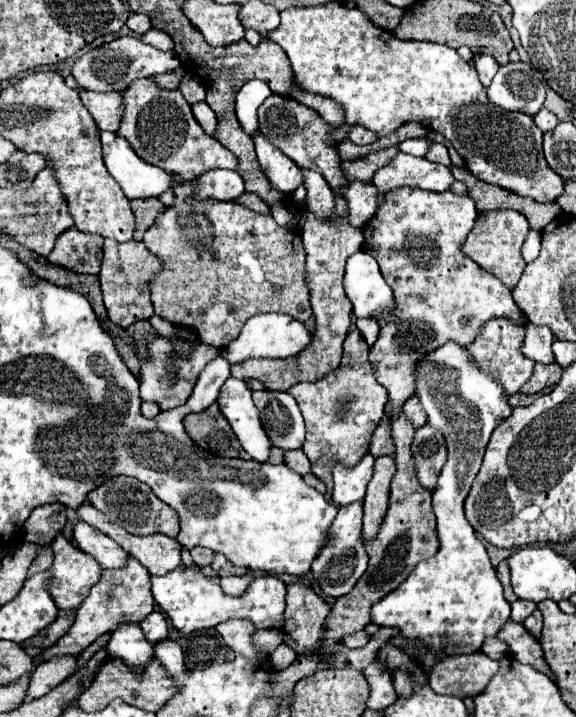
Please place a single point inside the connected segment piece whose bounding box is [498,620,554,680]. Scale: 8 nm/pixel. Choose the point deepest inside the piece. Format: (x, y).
(522, 646)

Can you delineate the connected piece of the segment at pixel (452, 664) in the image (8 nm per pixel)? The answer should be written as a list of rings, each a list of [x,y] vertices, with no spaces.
[[[482,652],[462,654],[462,656],[446,656],[438,660],[428,670],[430,688],[436,694],[450,694],[450,696],[474,696],[476,692],[484,690],[490,676],[496,674],[496,660],[488,658]]]

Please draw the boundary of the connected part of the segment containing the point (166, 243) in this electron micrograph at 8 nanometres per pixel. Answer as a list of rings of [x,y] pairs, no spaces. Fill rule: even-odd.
[[[188,182],[172,190],[176,194],[174,206],[156,218],[156,224],[146,230],[142,240],[148,252],[162,260],[162,268],[148,282],[156,314],[176,326],[190,326],[204,344],[216,348],[224,348],[224,344],[234,340],[248,316],[260,312],[284,312],[296,320],[308,320],[312,316],[310,290],[306,284],[306,252],[294,228],[280,226],[270,214],[252,212],[236,202],[232,208],[228,202],[198,200],[194,186]]]

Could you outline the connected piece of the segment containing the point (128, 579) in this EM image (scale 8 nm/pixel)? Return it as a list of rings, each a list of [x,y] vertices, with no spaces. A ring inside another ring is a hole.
[[[128,556],[126,566],[116,568],[116,570],[108,570],[108,568],[102,570],[102,576],[100,576],[98,584],[92,586],[90,594],[88,594],[88,596],[84,598],[84,602],[80,604],[80,608],[78,608],[78,612],[76,612],[76,620],[74,620],[74,624],[70,626],[70,630],[68,630],[54,646],[46,648],[46,650],[36,658],[36,662],[38,662],[38,660],[44,660],[44,658],[52,658],[52,656],[64,656],[64,654],[74,654],[74,656],[78,656],[78,654],[80,654],[86,646],[90,646],[98,636],[116,630],[116,628],[118,628],[120,624],[124,624],[124,622],[140,622],[140,620],[144,620],[144,616],[148,616],[152,610],[154,610],[154,598],[152,598],[152,592],[150,592],[150,572],[148,572],[136,558]]]

